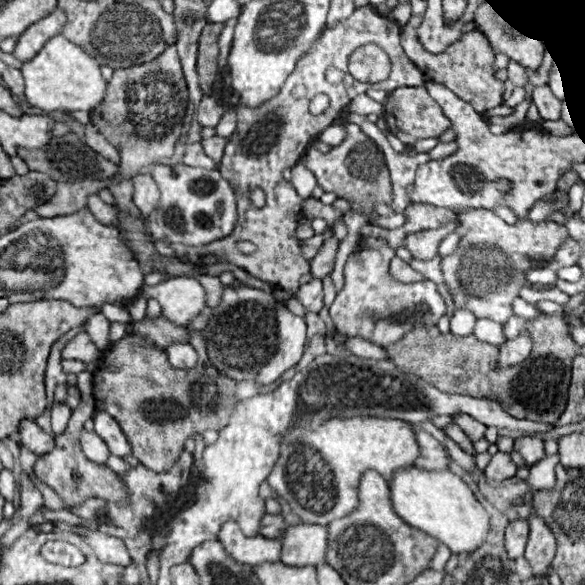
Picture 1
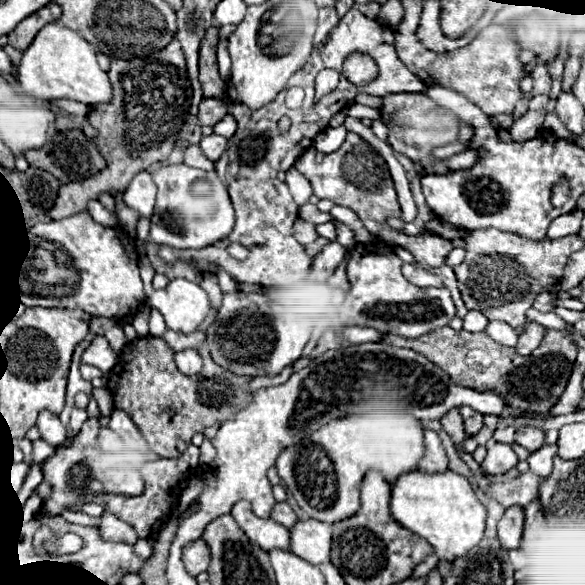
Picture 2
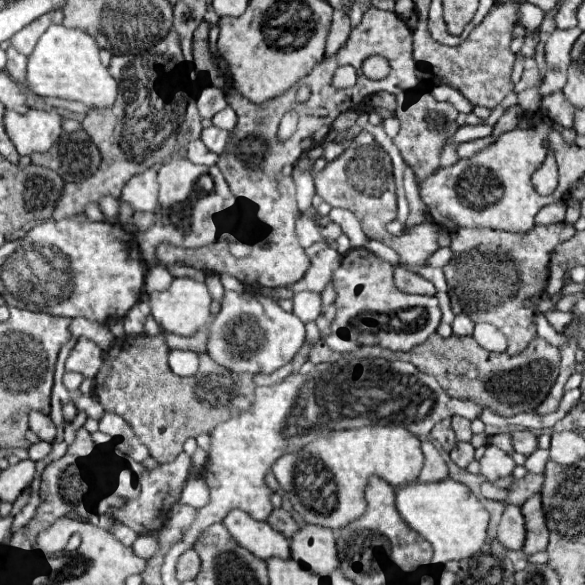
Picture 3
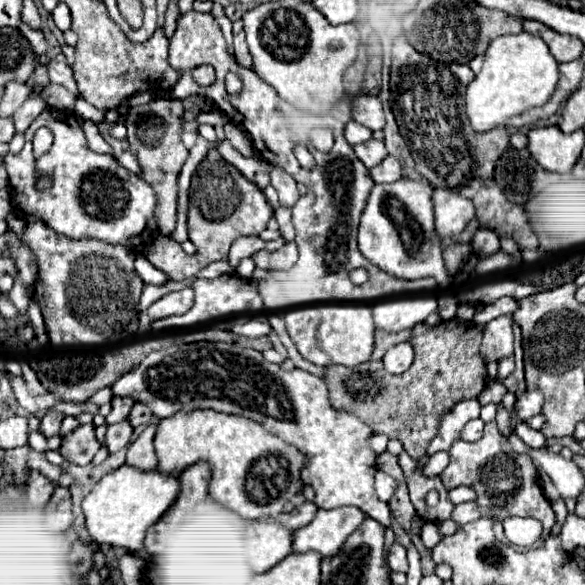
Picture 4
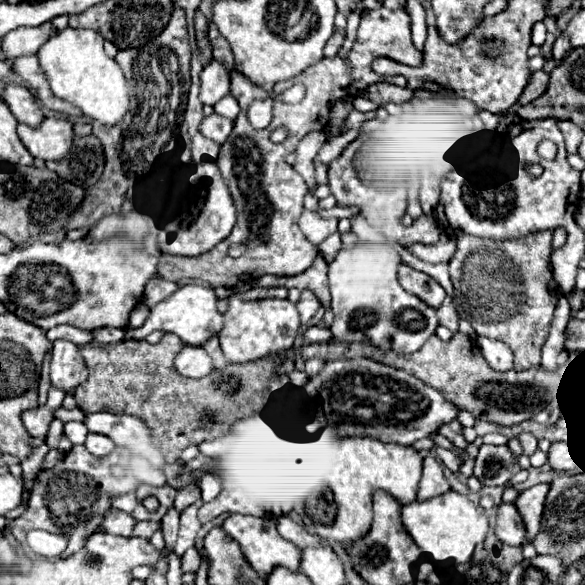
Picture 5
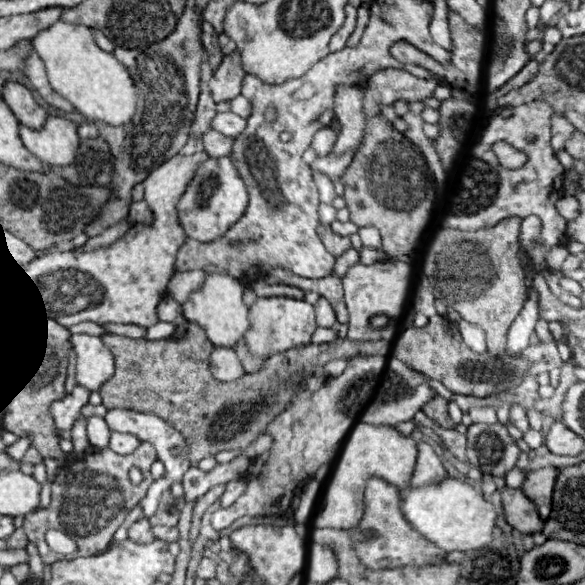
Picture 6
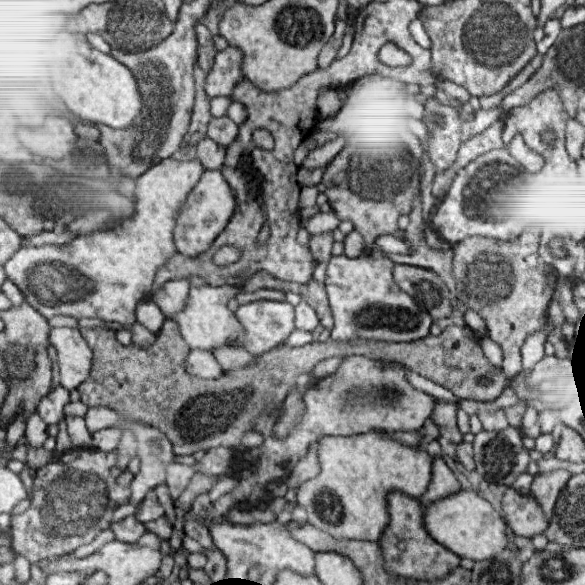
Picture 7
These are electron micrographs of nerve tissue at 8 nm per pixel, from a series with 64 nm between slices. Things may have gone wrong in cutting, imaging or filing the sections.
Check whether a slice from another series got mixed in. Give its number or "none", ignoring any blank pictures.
none

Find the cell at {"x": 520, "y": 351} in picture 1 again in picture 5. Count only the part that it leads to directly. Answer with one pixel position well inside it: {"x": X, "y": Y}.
{"x": 506, "y": 292}

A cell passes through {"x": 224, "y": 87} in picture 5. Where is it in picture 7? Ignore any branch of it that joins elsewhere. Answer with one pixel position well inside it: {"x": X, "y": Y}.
{"x": 220, "y": 82}

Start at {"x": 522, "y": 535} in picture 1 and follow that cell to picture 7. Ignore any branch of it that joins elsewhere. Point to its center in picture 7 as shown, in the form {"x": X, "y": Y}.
{"x": 523, "y": 515}

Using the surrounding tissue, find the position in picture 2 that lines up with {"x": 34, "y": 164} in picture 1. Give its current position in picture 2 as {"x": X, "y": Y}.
{"x": 32, "y": 161}

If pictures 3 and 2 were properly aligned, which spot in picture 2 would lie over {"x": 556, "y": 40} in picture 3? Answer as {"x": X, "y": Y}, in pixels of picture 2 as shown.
{"x": 572, "y": 45}

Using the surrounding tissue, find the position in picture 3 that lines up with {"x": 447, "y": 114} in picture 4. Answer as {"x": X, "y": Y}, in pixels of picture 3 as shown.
{"x": 138, "y": 101}

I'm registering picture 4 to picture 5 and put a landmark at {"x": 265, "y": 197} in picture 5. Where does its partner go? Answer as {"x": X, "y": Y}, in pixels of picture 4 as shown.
{"x": 328, "y": 224}

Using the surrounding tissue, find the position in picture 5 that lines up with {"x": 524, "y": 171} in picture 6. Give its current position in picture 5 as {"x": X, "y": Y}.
{"x": 544, "y": 182}

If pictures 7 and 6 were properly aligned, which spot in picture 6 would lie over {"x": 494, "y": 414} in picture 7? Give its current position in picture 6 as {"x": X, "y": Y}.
{"x": 482, "y": 405}

